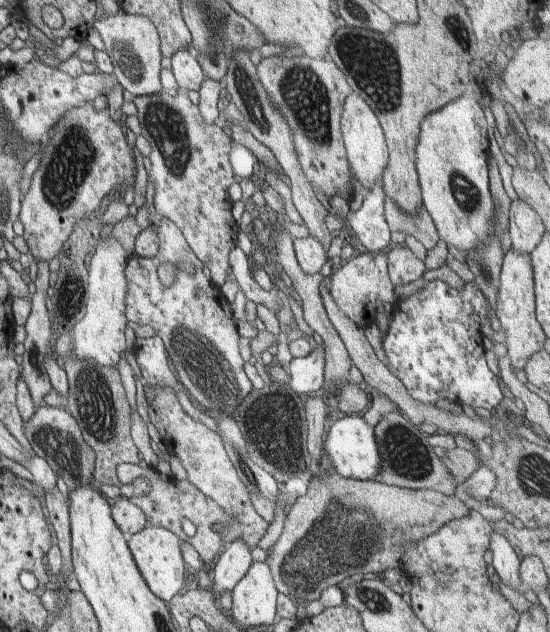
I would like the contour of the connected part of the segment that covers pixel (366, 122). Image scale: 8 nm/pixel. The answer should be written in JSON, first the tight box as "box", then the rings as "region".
{"box":[340,93,388,193],"region":[[[357,93],[345,99],[343,113],[340,115],[340,126],[350,169],[360,183],[359,187],[363,187],[367,193],[381,179],[388,164],[388,147],[383,128],[373,109]]]}

